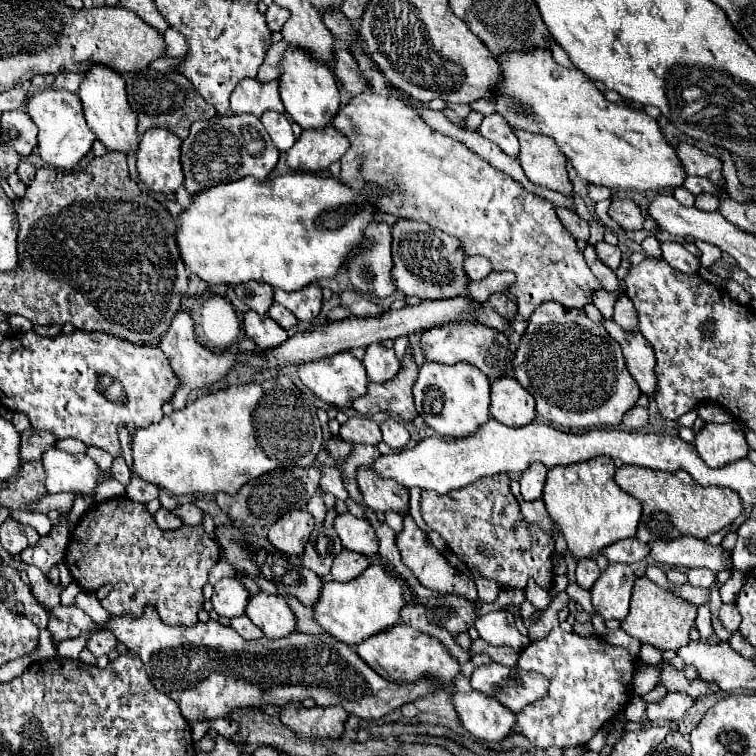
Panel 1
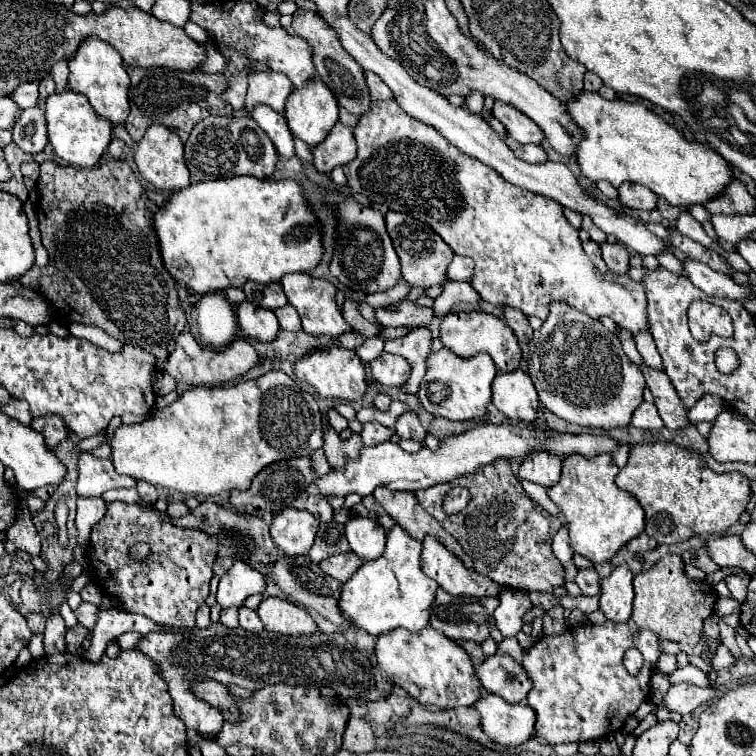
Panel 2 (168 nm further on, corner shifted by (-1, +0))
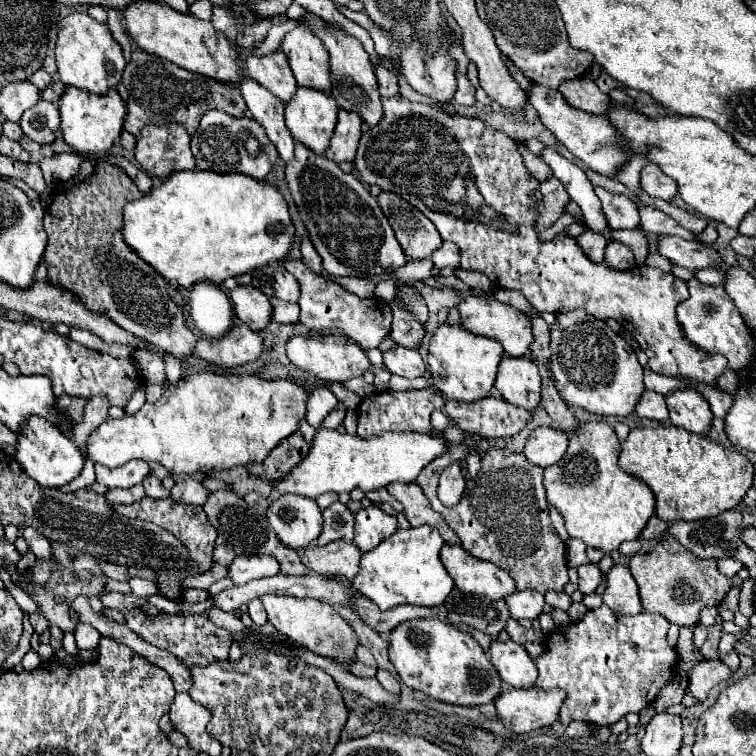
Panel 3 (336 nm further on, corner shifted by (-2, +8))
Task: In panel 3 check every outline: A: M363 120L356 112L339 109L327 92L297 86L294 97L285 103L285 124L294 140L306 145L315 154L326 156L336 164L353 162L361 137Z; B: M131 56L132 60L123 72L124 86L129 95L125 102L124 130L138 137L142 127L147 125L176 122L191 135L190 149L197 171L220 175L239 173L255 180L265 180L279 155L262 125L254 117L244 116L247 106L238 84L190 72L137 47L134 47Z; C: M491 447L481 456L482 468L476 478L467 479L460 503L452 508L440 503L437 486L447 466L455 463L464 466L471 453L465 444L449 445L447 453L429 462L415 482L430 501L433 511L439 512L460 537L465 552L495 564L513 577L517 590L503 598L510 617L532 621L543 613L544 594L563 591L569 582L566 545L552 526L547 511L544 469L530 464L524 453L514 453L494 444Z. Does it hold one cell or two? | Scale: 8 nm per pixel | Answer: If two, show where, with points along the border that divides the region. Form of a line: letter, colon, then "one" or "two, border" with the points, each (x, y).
A: two, border (339, 109), (336, 123), (323, 154)
B: two, border (243, 115), (236, 116), (216, 108), (210, 109), (199, 120), (192, 135)
C: two, border (517, 590), (535, 589), (543, 594)

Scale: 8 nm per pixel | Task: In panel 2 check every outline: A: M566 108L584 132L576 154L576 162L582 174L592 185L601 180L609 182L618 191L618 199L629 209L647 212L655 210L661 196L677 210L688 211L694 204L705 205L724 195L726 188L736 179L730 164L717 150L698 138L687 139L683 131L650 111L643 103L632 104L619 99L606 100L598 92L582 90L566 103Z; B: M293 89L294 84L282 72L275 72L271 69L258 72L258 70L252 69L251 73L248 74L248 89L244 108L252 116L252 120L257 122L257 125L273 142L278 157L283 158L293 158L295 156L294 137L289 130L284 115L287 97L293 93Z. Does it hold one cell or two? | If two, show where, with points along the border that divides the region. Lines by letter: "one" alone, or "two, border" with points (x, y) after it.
A: two, border (616, 189), (627, 180), (642, 183), (659, 196)
B: two, border (248, 112), (257, 103), (266, 103), (283, 113)

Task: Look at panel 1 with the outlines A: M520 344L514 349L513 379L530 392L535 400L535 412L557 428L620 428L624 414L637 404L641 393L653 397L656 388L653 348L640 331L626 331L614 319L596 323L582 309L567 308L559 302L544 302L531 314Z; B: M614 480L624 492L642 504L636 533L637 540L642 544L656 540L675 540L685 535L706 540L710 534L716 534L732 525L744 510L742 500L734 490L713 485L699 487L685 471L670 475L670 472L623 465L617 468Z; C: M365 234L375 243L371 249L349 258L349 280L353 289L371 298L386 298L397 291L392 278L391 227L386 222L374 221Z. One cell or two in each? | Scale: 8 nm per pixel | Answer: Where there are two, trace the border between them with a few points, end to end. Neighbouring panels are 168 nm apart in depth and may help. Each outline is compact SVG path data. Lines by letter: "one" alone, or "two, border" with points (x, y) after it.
A: two, border (602, 323), (605, 331), (618, 344), (626, 369), (641, 392)
B: one
C: one

